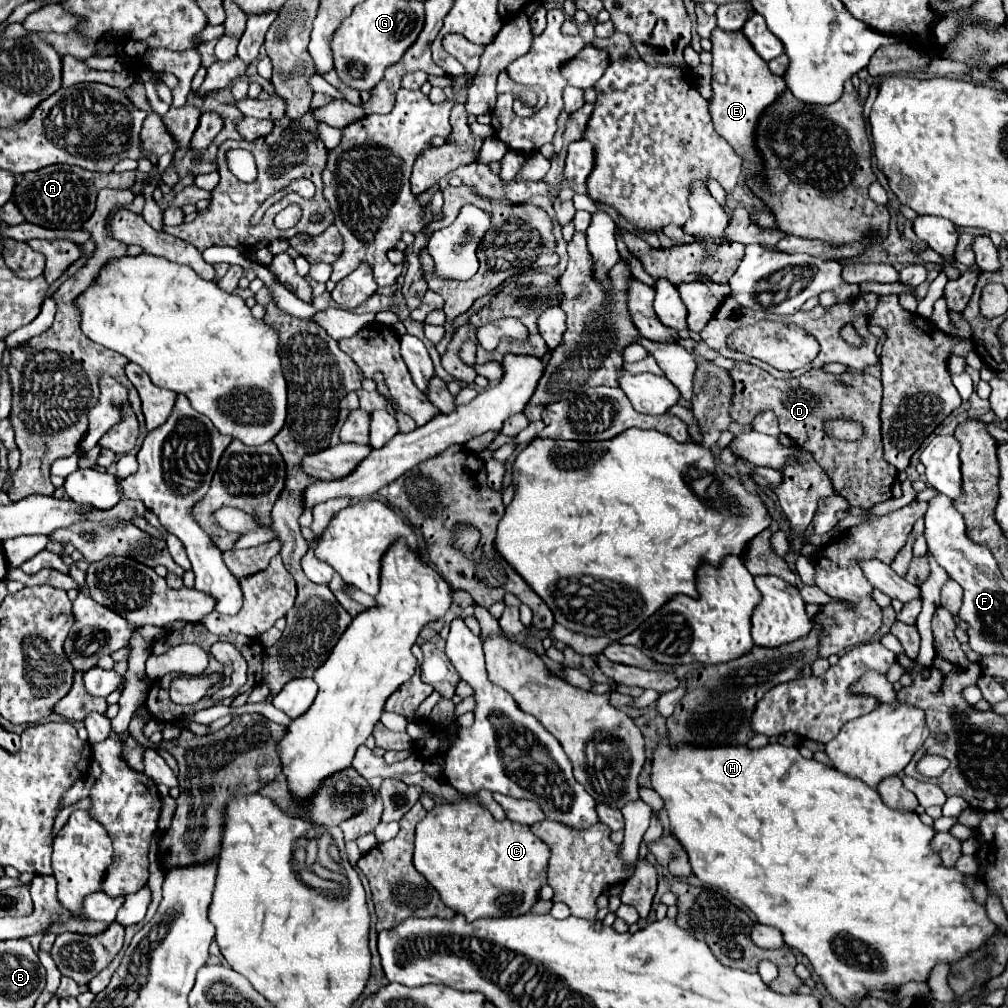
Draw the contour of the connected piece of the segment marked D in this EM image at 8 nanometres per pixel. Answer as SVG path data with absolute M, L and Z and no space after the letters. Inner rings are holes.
M736 363L730 373L736 385L730 415L736 423L752 425L754 417L760 411L772 409L778 417L780 431L794 439L798 447L808 449L816 457L820 467L830 475L834 491L848 499L852 507L868 509L874 503L892 497L896 467L890 467L890 463L886 463L882 457L882 437L878 423L878 411L882 401L880 379L854 371L846 371L836 377L824 373L822 369L810 369L808 373L794 379L776 379L768 371L750 363ZM838 381L844 381L848 385L838 385ZM828 417L848 417L860 421L866 431L864 439L858 443L844 443L824 435L822 421Z

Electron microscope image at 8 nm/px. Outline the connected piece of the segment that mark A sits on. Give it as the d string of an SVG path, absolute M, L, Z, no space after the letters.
M48 165L38 171L24 173L22 181L16 183L14 187L12 201L22 211L24 219L32 225L48 229L80 229L82 223L94 213L96 195L102 187L126 189L132 185L134 185L134 171L96 173L74 165Z

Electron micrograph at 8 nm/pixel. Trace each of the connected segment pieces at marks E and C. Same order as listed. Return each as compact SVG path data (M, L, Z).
M716 27L710 41L714 43L714 47L712 47L712 89L714 89L714 93L710 99L712 125L714 125L716 133L732 145L736 155L742 157L742 165L744 165L744 173L746 173L746 177L742 179L742 187L752 193L750 183L760 183L760 185L766 183L766 175L764 175L766 163L764 163L764 157L762 157L762 153L758 149L758 141L756 141L760 117L774 103L774 99L778 99L778 95L782 95L782 91L786 91L788 87L782 77L774 75L768 69L766 61L762 61L762 59L758 59L758 55L754 55L754 49L750 47L750 43L746 43L746 39L742 39L742 31L722 31Z
M476 799L436 805L416 825L414 867L438 891L442 903L458 915L464 915L466 921L526 915L538 901L540 889L546 885L548 857L550 853L546 843L538 841L528 825L520 825L510 819L496 821L488 809L478 805Z

